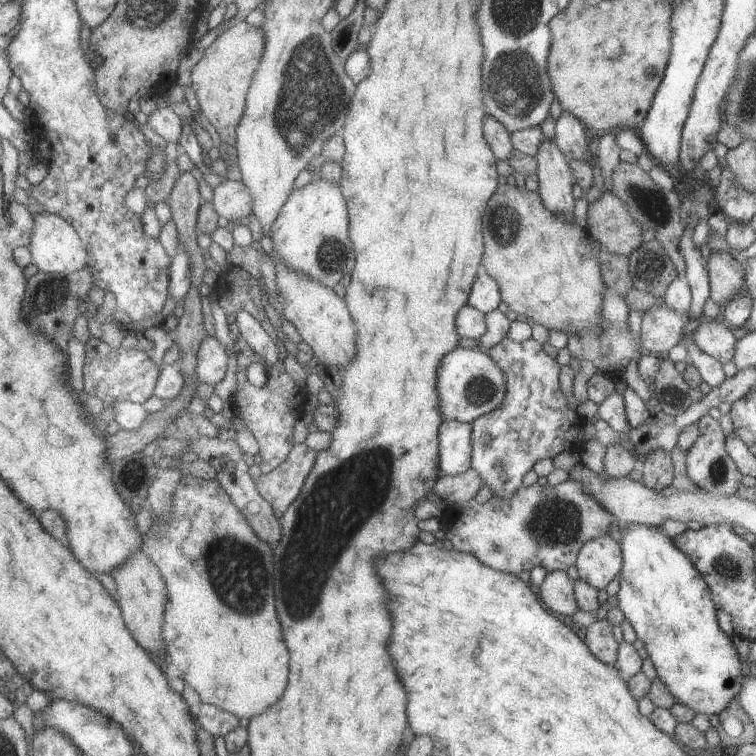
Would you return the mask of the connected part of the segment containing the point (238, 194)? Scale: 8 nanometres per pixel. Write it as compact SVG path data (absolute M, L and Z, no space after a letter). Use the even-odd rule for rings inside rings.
M226 180L213 191L215 210L225 219L239 220L254 214L253 196L242 180L239 182Z

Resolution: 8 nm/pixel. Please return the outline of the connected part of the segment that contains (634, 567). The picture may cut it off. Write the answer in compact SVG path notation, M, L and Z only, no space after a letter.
M629 522L626 526L621 529L621 540L619 540L619 548L622 558L622 566L619 572L619 590L617 591L618 608L624 615L624 618L629 621L635 635L639 641L645 645L645 650L647 651L651 663L653 663L653 668L657 671L657 677L667 691L673 698L675 698L676 704L683 704L687 706L690 710L697 714L705 714L707 717L711 714L717 715L722 712L731 704L733 698L737 698L739 690L741 687L741 681L745 677L745 667L743 661L741 661L737 650L733 648L731 637L727 636L721 631L721 628L717 625L716 620L716 607L712 602L711 594L707 584L705 584L704 579L701 578L701 574L695 570L693 562L671 542L671 538L666 536L666 534L657 526L647 526L647 524L634 524Z

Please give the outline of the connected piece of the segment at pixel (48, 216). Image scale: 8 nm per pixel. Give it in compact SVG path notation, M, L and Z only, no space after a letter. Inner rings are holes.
M42 212L36 215L35 228L28 249L32 254L32 264L40 271L55 274L61 280L84 270L89 262L88 248L85 247L84 240L81 239L73 224L59 214Z

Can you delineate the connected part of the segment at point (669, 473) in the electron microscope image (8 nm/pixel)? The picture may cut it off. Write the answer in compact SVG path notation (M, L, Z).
M651 448L651 452L640 465L643 474L642 486L660 492L662 488L672 488L673 464L669 453L661 448Z

